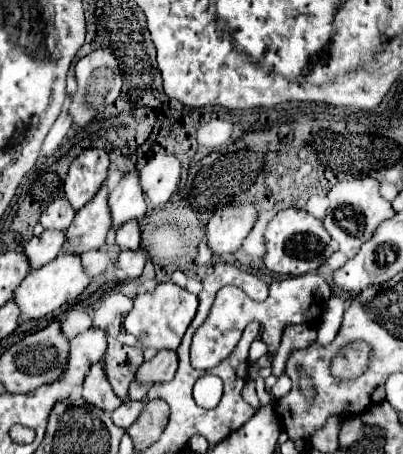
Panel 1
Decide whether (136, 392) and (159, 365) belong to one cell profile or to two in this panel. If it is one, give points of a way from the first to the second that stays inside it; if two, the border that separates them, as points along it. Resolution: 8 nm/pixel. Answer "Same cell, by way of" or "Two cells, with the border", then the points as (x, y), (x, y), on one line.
Two cells, with the border (135, 378), (137, 378), (137, 383), (139, 383), (139, 385), (145, 385), (149, 383), (149, 385), (153, 386)

